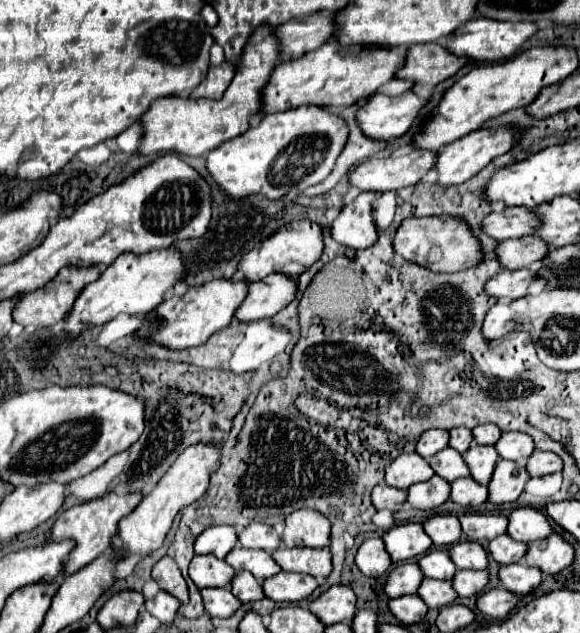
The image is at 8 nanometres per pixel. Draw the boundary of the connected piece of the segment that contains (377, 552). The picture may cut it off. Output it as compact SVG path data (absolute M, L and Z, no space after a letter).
M369 538L369 540L365 540L359 546L357 554L355 554L355 564L357 564L357 568L365 576L377 578L377 576L385 574L391 568L391 558L385 552L383 540L381 538Z

